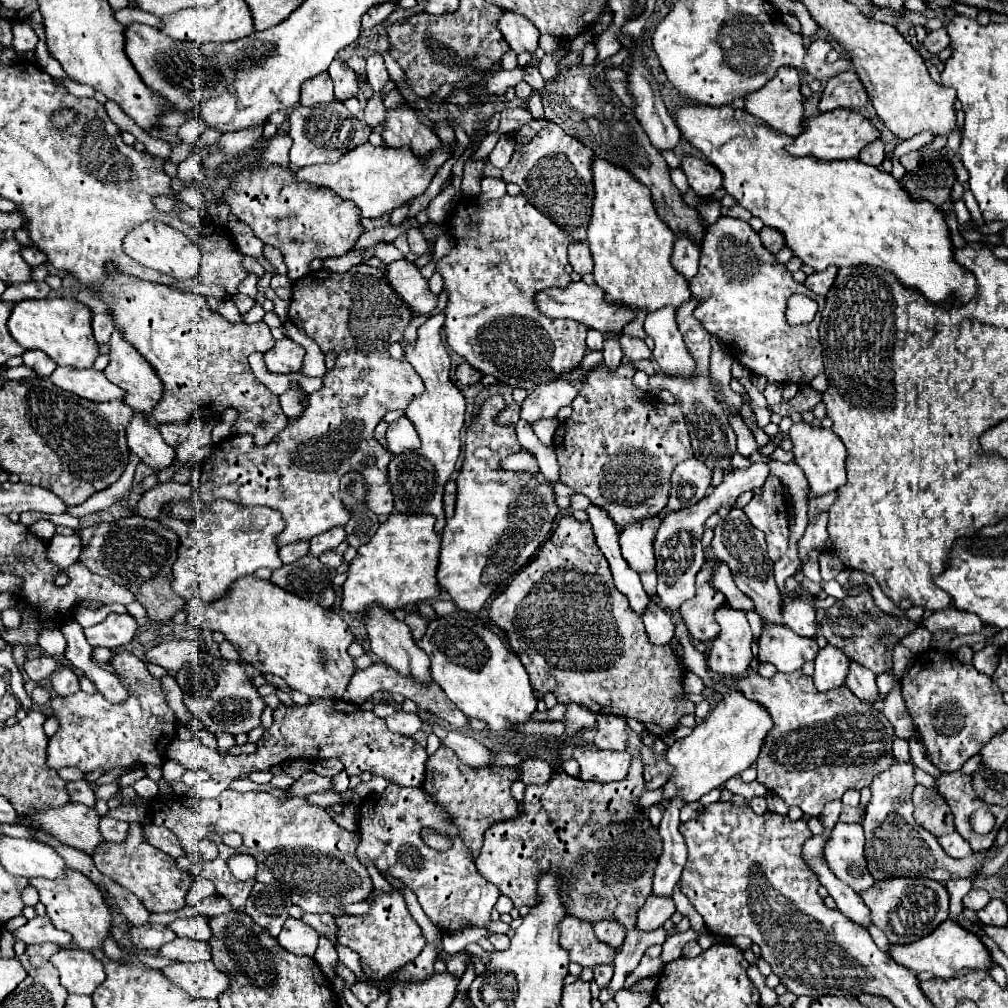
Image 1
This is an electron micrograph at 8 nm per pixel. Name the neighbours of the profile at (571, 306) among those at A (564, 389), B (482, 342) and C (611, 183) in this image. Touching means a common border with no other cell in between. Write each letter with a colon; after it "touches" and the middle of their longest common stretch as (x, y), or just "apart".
A: apart
B: touches (549, 316)
C: touches (612, 303)

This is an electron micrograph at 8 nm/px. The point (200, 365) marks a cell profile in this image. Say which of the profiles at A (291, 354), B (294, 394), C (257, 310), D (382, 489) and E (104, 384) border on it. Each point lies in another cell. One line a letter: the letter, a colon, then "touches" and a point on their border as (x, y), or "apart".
A: touches (271, 348)
B: touches (282, 409)
C: touches (251, 323)
D: touches (243, 433)
E: apart

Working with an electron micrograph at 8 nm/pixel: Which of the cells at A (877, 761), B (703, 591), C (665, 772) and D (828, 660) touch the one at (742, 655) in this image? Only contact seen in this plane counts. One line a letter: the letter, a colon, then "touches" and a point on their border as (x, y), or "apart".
A: touches (742, 675)
B: touches (716, 621)
C: apart
D: apart

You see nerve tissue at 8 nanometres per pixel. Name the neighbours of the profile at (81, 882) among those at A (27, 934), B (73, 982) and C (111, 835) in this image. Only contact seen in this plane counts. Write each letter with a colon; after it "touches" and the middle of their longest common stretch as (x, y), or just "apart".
A: touches (60, 929)
B: touches (81, 948)
C: apart

